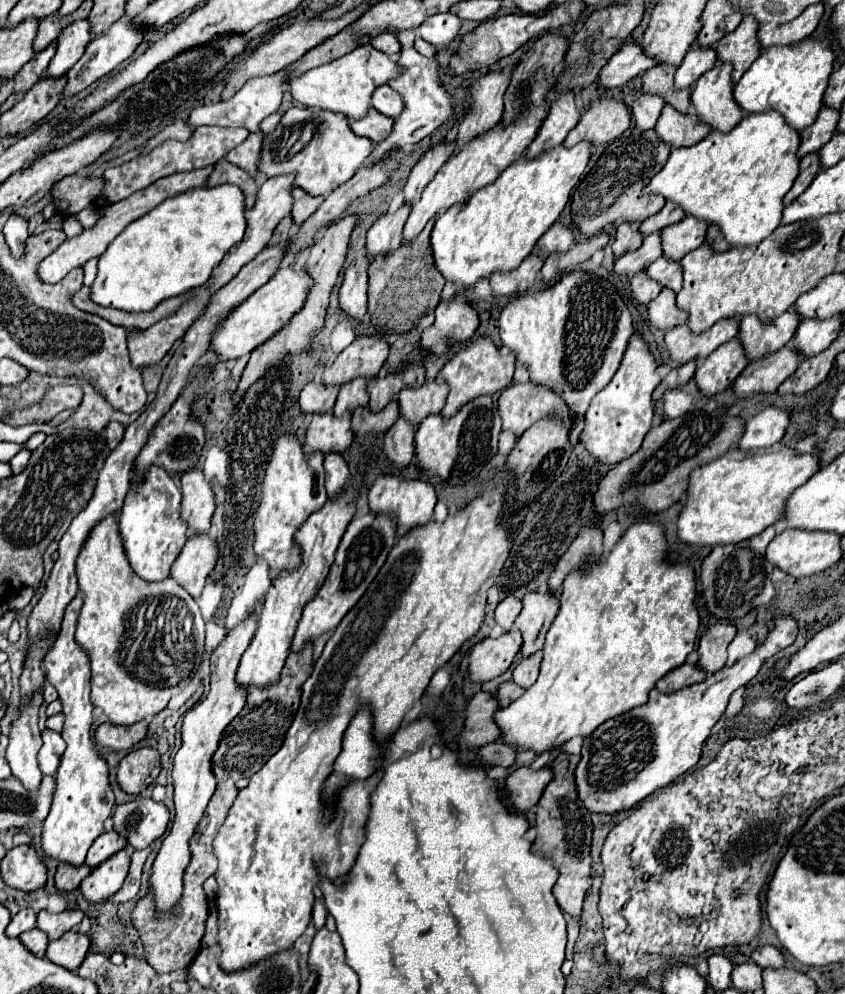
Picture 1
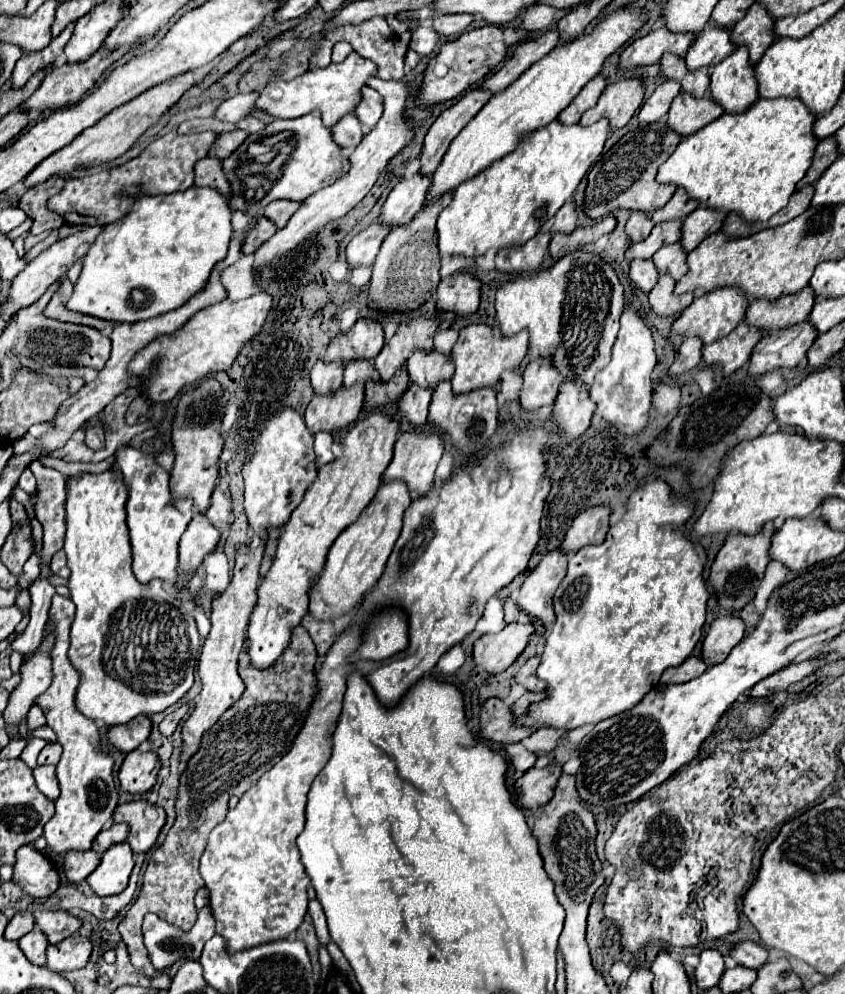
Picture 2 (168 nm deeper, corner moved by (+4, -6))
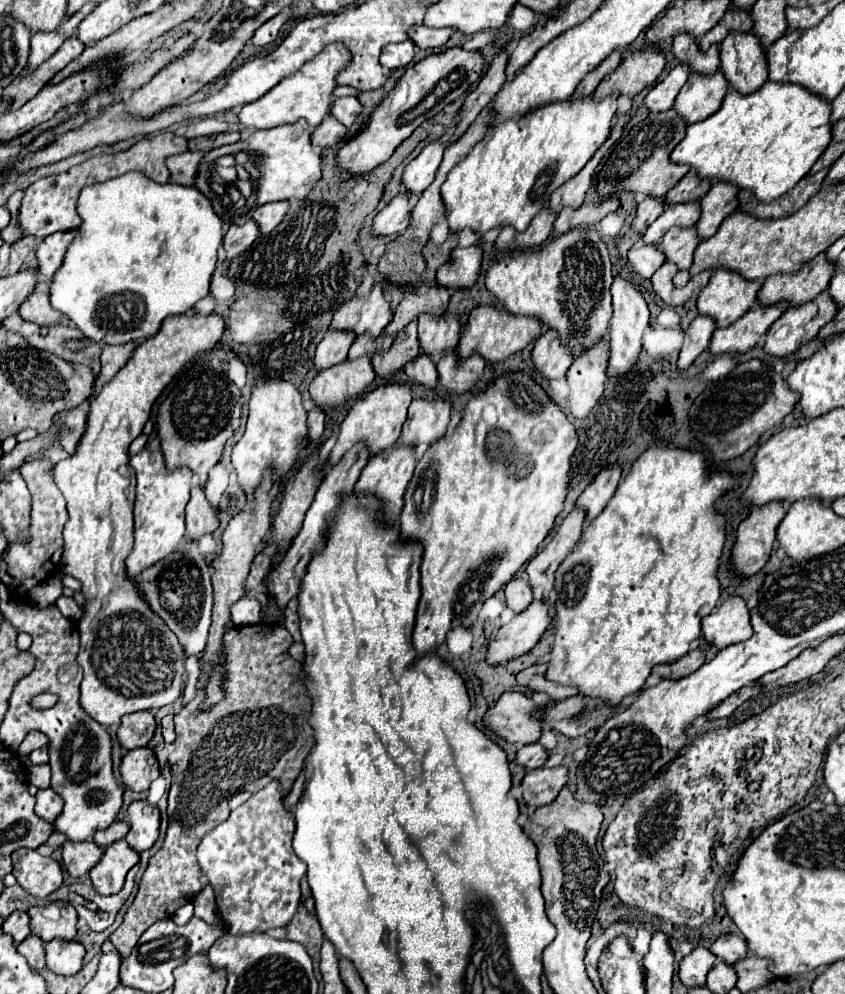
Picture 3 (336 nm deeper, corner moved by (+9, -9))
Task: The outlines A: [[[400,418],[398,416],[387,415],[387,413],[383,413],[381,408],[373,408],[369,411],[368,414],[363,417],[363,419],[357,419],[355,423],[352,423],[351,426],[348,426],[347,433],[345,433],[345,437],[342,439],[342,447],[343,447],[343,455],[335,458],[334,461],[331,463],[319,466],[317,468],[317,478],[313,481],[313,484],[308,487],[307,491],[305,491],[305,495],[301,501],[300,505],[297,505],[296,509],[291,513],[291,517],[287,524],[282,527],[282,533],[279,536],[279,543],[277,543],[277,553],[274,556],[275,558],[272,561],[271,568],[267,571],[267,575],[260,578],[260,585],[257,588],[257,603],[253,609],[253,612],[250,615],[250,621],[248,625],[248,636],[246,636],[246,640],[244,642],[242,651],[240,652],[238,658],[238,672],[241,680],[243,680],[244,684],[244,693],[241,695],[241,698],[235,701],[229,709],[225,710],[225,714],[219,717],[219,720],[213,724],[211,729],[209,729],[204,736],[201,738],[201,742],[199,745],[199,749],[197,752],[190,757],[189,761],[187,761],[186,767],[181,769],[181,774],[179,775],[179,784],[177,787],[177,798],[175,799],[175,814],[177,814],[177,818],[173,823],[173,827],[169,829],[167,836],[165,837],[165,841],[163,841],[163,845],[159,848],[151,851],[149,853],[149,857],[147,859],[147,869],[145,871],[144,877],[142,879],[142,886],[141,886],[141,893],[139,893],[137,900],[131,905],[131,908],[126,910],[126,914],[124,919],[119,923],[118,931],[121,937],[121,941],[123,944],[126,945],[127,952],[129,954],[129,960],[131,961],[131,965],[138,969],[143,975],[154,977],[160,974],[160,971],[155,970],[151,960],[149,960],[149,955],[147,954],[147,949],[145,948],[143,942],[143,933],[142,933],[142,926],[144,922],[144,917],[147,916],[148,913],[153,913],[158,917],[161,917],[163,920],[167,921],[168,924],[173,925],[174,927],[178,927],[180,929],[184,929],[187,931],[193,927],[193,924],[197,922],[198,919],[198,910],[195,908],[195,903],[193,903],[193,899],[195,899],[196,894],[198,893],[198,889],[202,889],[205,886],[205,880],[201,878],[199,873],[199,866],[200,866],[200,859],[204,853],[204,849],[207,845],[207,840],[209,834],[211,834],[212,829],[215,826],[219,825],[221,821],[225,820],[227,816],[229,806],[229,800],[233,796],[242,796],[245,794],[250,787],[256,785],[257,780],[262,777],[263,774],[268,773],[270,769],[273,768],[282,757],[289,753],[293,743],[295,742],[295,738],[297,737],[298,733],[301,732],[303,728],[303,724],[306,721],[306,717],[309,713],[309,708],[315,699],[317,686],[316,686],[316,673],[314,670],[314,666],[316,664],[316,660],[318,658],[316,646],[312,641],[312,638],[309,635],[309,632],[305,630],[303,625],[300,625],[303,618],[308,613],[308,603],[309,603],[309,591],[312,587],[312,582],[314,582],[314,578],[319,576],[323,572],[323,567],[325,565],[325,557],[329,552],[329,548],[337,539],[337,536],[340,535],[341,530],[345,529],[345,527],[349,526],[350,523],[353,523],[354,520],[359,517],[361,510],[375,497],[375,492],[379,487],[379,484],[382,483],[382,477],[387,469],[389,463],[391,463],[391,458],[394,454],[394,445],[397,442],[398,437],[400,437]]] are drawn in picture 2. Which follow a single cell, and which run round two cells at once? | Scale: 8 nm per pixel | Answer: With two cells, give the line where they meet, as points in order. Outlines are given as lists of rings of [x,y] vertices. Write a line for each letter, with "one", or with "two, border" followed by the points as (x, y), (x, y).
A: two, border (299, 624), (291, 631), (284, 650), (265, 668), (251, 664), (247, 639)

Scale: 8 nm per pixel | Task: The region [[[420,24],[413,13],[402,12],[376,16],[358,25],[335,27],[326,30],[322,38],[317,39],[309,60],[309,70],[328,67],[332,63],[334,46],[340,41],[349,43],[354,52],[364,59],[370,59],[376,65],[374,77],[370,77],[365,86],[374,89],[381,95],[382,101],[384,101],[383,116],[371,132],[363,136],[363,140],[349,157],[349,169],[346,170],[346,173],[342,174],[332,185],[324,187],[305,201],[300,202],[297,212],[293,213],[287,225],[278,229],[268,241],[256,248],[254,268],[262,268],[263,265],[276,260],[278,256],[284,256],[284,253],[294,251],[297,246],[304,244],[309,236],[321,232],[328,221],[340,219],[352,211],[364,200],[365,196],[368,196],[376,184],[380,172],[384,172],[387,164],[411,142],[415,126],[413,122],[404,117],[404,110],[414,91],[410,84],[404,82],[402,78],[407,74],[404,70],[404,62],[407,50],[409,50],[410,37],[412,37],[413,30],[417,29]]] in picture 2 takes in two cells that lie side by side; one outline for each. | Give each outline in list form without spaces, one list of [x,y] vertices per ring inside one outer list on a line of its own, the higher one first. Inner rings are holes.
[[[402,12],[385,16],[376,16],[358,25],[342,25],[326,30],[322,38],[317,39],[309,60],[309,70],[328,67],[332,63],[334,46],[340,41],[349,43],[354,52],[376,65],[374,76],[383,81],[399,81],[407,74],[404,70],[405,56],[409,50],[410,37],[421,23],[413,13]]]
[[[374,76],[366,81],[365,86],[374,89],[381,95],[382,101],[384,101],[382,119],[370,133],[363,136],[363,140],[353,151],[348,159],[349,169],[346,170],[346,173],[342,174],[332,185],[324,187],[305,201],[300,202],[297,212],[293,213],[287,225],[278,229],[268,241],[256,248],[254,268],[262,268],[263,265],[276,260],[278,256],[284,256],[284,253],[294,251],[297,246],[304,244],[309,236],[321,232],[328,221],[340,219],[352,211],[356,205],[364,200],[365,196],[368,196],[376,184],[380,172],[384,172],[387,164],[411,142],[415,126],[413,122],[404,117],[405,105],[410,99],[409,97],[414,94],[410,84],[403,80],[383,81]]]

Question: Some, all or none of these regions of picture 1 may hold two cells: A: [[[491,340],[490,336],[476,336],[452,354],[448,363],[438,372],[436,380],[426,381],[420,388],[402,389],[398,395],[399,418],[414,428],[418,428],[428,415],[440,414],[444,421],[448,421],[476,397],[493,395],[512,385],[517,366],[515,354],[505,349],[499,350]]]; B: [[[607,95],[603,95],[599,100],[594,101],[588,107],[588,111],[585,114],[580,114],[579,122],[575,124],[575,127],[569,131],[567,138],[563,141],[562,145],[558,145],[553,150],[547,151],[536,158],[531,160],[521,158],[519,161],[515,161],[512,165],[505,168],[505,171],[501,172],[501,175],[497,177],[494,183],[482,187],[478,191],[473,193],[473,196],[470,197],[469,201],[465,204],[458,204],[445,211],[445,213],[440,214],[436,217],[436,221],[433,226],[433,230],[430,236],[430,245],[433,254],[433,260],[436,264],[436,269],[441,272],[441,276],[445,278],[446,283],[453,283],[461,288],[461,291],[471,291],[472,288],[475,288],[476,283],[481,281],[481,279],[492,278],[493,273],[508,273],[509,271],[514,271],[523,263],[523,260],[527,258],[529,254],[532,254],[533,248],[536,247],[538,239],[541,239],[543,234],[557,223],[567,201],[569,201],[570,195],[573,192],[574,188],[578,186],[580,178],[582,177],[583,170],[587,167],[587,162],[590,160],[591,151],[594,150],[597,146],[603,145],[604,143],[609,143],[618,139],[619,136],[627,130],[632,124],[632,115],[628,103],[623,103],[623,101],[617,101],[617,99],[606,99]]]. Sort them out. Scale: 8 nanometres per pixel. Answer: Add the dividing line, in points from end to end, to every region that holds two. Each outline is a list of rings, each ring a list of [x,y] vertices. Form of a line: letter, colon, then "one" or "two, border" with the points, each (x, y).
A: two, border (437, 377), (448, 387), (446, 399), (440, 413)
B: two, border (562, 146), (569, 147), (577, 142), (585, 141), (589, 144), (591, 150)

